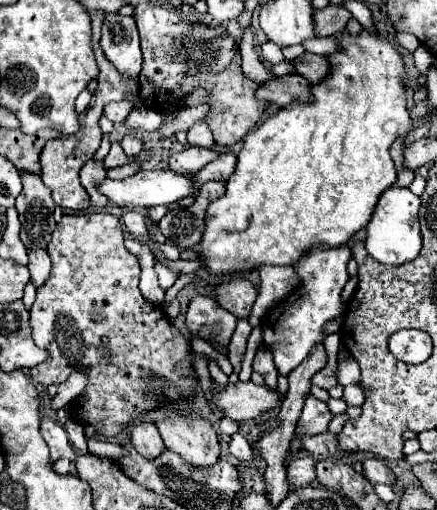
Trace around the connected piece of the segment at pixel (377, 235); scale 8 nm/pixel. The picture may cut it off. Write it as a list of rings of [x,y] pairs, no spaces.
[[[393,184],[393,188],[387,188],[381,194],[381,200],[371,216],[371,222],[367,224],[367,238],[365,248],[373,258],[381,264],[403,264],[417,258],[421,250],[421,230],[419,230],[419,196],[415,196],[409,188],[401,188]]]

